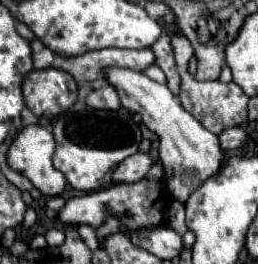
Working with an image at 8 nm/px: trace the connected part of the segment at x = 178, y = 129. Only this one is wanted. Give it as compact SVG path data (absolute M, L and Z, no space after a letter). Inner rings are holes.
M106 68L104 76L110 86L116 88L122 106L134 116L142 116L142 124L156 132L160 138L160 160L164 164L166 172L166 184L168 192L174 200L186 204L188 196L200 188L208 178L222 172L224 164L224 150L220 146L220 140L216 134L208 132L192 114L188 114L182 104L176 100L176 96L170 92L166 84L154 82L142 72L132 72L126 68Z

